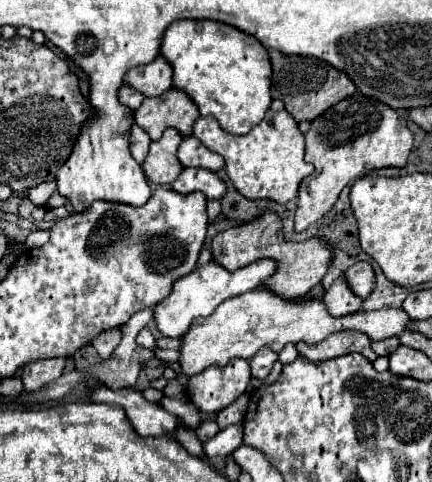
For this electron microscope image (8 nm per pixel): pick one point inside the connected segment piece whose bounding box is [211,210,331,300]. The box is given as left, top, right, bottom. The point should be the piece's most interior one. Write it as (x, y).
(302, 265)

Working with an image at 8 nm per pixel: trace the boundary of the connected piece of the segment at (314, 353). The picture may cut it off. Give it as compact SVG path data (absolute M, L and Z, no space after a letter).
M343 330L343 332L335 332L335 334L327 336L327 338L325 338L323 342L319 342L319 344L299 342L299 344L297 344L297 350L299 350L301 356L311 358L313 362L321 362L321 360L345 356L345 354L351 354L351 352L359 352L359 354L363 354L367 360L375 362L377 354L373 354L369 342L371 342L371 340L369 340L365 334L361 334L361 332Z

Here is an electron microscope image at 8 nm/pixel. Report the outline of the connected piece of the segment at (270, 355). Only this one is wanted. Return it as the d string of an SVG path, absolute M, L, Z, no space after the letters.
M261 348L259 354L255 354L249 364L251 364L251 374L253 378L265 378L271 368L273 368L273 362L277 360L277 354L273 350L267 350L267 348Z

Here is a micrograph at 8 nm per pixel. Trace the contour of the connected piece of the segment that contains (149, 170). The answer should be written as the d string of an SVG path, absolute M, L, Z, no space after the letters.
M167 128L163 136L151 142L149 156L143 162L147 178L155 184L173 184L175 178L183 172L183 166L177 158L177 148L183 136L175 128Z

